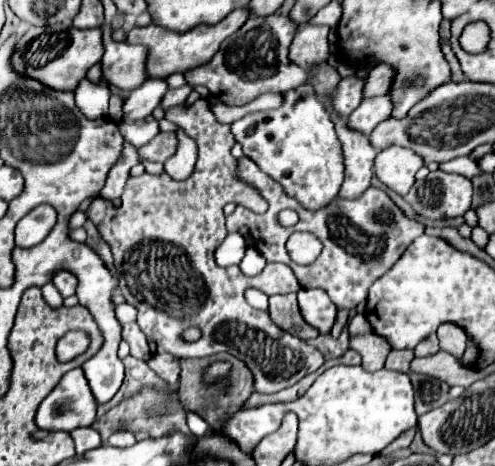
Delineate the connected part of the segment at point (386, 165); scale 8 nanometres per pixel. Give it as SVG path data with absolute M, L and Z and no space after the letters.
M392 146L388 150L378 152L374 160L374 174L378 180L398 192L400 196L408 194L410 186L414 184L414 174L422 168L420 156L416 156L408 148Z

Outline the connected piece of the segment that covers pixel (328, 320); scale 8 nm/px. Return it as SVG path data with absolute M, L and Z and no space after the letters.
M320 288L316 290L300 290L298 292L298 306L306 324L316 328L320 334L330 334L334 320L336 320L336 306L328 298L328 294Z

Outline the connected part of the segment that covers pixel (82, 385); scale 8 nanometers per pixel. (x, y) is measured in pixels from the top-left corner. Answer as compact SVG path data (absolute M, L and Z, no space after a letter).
M82 368L66 372L58 386L40 402L36 426L42 430L74 430L96 420L96 400Z

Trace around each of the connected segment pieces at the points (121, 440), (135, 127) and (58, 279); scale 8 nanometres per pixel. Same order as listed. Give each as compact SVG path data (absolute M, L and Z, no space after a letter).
M118 432L108 438L108 444L114 448L128 448L128 446L136 444L136 438L130 432Z
M120 122L120 134L124 136L126 142L130 142L134 148L142 148L148 144L156 134L158 134L158 122Z
M58 272L52 278L52 284L58 288L62 298L68 298L68 296L72 296L76 292L76 278L70 272Z

